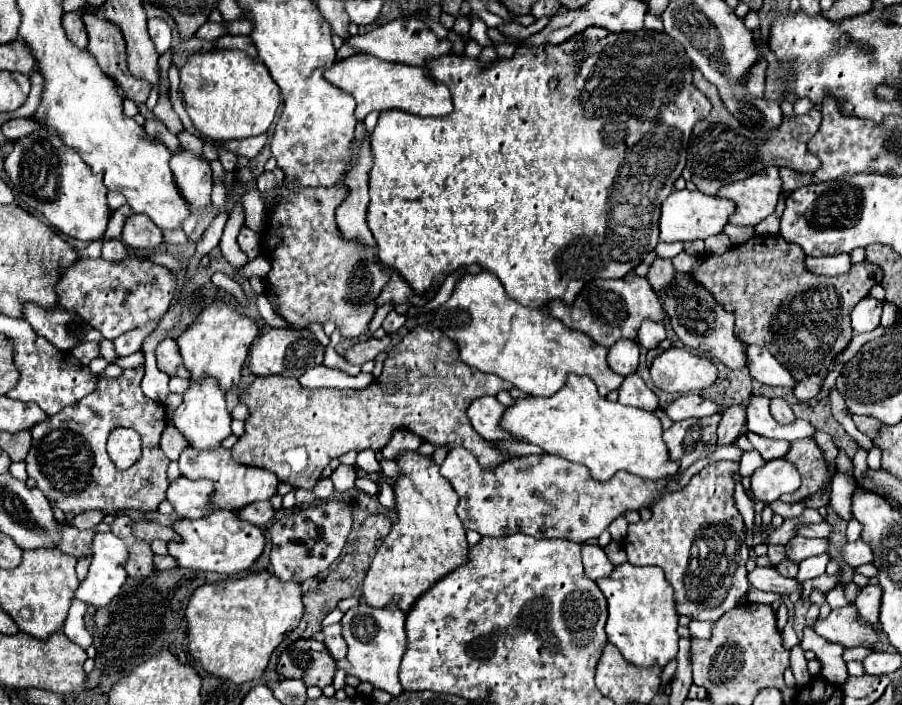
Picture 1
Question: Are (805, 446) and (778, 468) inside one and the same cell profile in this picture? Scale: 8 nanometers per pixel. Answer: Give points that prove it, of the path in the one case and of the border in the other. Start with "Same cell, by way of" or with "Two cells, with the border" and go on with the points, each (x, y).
Two cells, with the border (780, 500), (781, 495), (794, 493), (802, 483), (799, 470), (796, 470), (795, 465), (789, 459), (785, 459), (785, 457)

